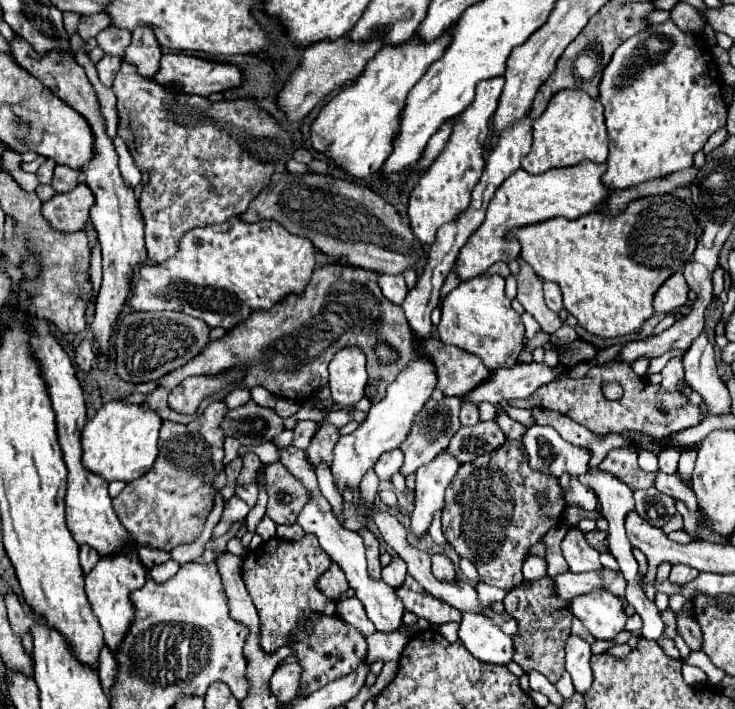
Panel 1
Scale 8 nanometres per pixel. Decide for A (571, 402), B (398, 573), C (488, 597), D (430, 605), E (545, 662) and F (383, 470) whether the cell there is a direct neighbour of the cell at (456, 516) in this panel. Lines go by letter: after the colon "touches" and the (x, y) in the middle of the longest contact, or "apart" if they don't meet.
A: apart
B: apart
C: touches (494, 586)
D: apart
E: touches (515, 587)
F: apart

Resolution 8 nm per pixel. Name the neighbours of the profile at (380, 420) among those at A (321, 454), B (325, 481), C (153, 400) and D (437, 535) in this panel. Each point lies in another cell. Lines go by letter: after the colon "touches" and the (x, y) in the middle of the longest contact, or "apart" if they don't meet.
A: touches (332, 451)
B: touches (333, 481)
C: touches (431, 363)
D: apart

